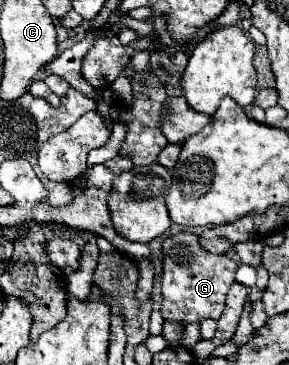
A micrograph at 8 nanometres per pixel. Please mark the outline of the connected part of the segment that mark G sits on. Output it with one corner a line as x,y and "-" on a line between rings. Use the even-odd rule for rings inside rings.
179,231
161,241
163,251
163,303
161,313
165,321
195,323
205,317
217,319
225,307
225,295
235,281
237,263
227,255
213,255
207,249
201,249
199,237
195,233

